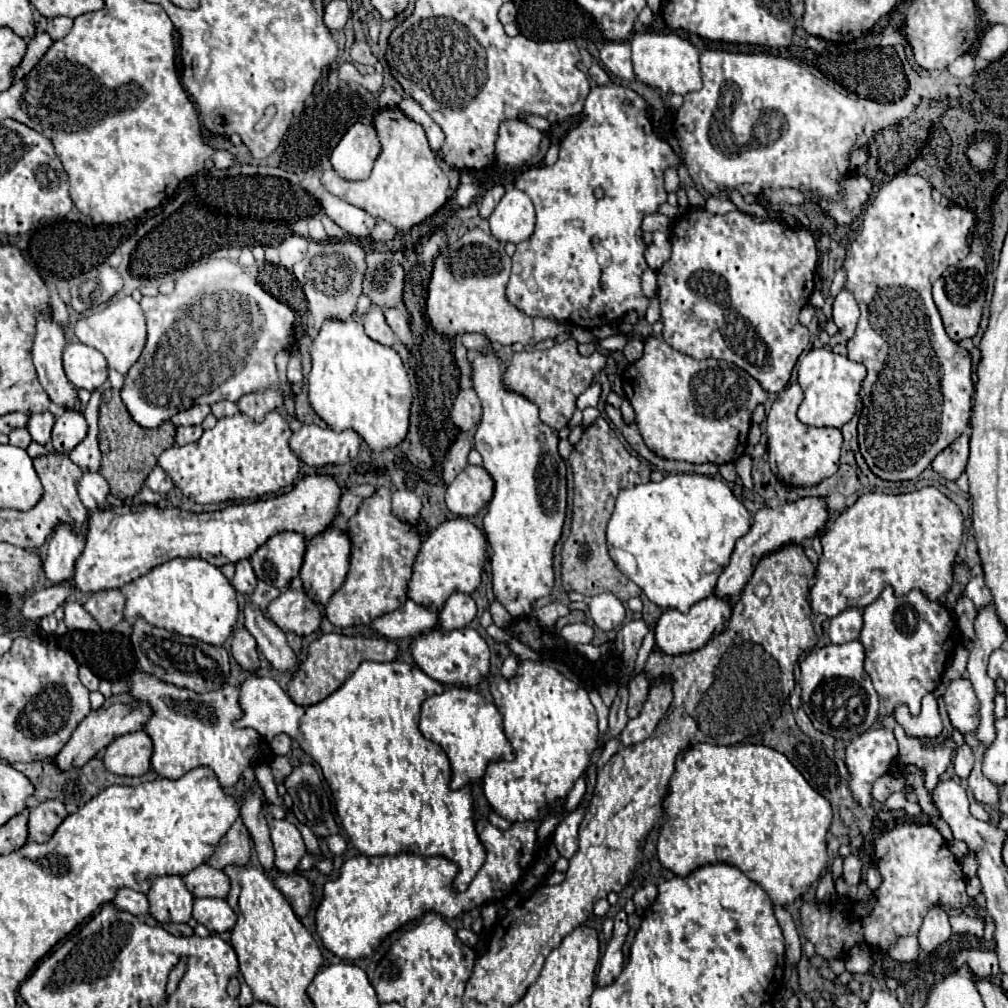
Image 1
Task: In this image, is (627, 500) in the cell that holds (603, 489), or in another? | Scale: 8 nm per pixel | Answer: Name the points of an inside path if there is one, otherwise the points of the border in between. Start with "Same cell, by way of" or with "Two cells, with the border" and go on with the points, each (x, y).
Two cells, with the border (632, 580), (621, 574), (621, 571), (610, 557), (606, 541), (606, 529), (615, 509), (619, 492), (650, 481)

